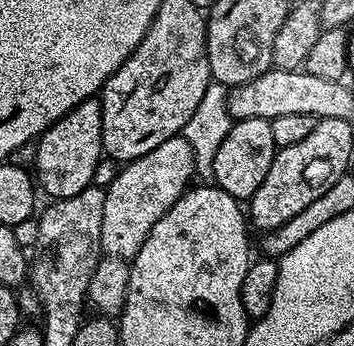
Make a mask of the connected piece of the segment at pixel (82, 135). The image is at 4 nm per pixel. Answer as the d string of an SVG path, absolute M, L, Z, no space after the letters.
M92 96L84 103L72 107L68 115L64 115L59 121L52 123L52 127L42 132L36 144L38 150L32 169L41 192L43 189L50 199L80 195L80 191L94 184L96 163L100 163L104 156L101 100Z

